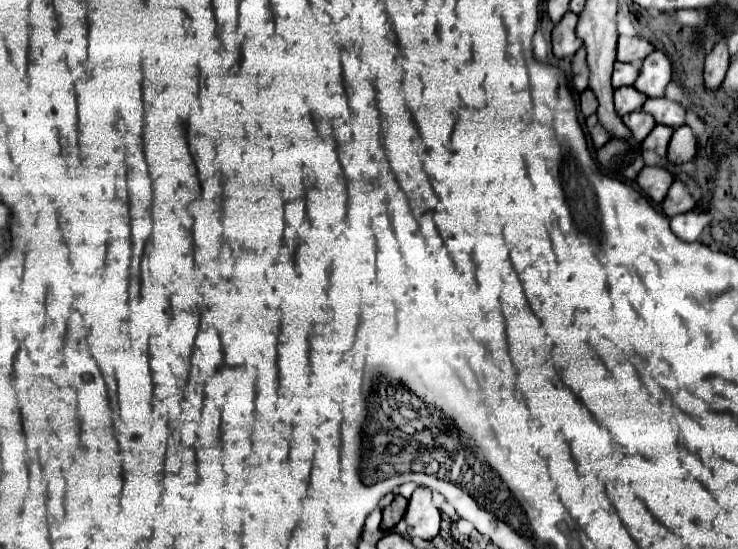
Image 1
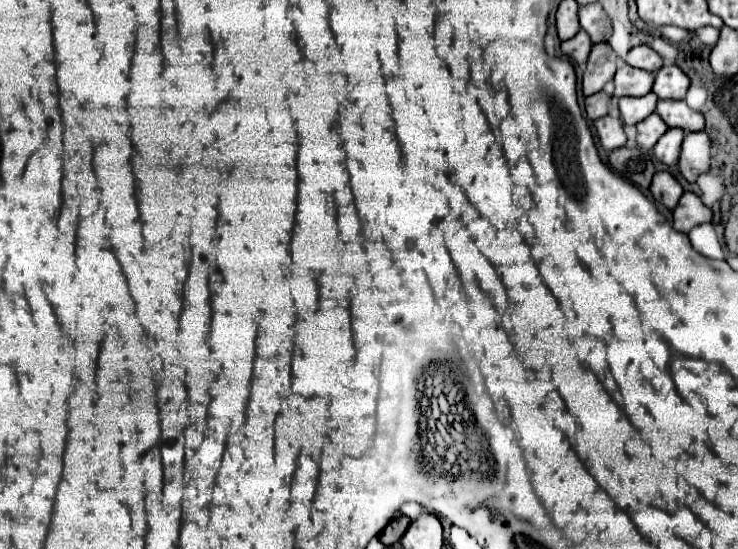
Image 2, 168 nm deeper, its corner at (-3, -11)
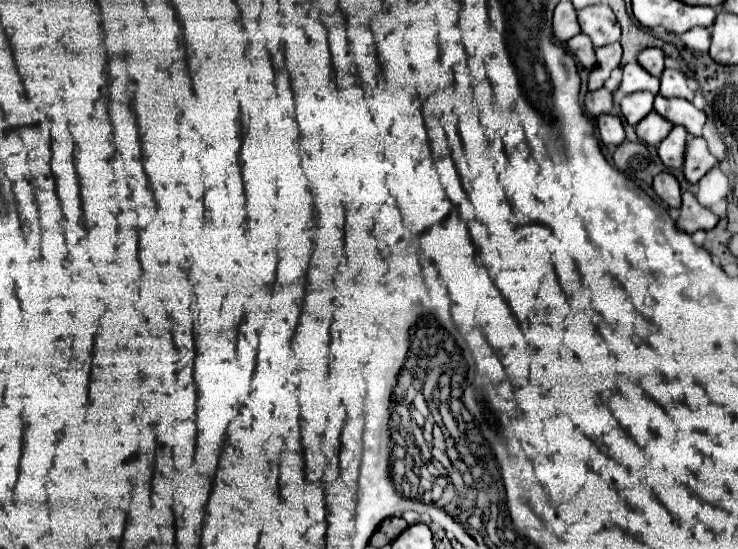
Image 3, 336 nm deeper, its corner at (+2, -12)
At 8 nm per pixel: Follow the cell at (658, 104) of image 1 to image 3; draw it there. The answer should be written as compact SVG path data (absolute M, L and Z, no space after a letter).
M662 94L654 100L654 110L666 120L684 126L692 136L702 136L702 128L706 124L706 114L698 110L692 102L682 98L666 98Z

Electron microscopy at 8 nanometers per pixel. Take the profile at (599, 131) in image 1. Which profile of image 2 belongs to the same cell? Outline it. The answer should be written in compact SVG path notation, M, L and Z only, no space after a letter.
M601 117L595 121L595 129L599 135L599 143L605 151L613 151L625 145L627 137L623 131L623 123L621 119L613 119L613 117Z

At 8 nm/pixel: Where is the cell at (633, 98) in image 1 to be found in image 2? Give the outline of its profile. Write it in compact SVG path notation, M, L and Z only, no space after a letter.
M649 93L645 97L621 97L619 99L621 119L625 125L637 125L655 111L655 105L657 105L655 93Z

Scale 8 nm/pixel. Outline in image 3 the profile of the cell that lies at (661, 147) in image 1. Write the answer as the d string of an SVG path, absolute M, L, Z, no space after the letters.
M674 126L672 132L658 146L658 156L664 162L664 166L668 166L668 168L682 168L684 152L686 152L686 142L688 142L686 128Z

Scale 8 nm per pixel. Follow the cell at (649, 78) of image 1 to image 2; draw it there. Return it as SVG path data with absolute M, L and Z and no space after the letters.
M661 67L655 73L655 83L653 83L653 93L659 99L683 99L689 89L689 77L677 67Z

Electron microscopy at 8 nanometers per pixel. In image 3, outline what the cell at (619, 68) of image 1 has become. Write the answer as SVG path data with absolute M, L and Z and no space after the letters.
M628 62L622 70L624 70L624 76L622 76L620 88L626 94L638 92L638 90L648 90L652 94L658 94L658 90L660 90L660 78L650 76L638 62Z

